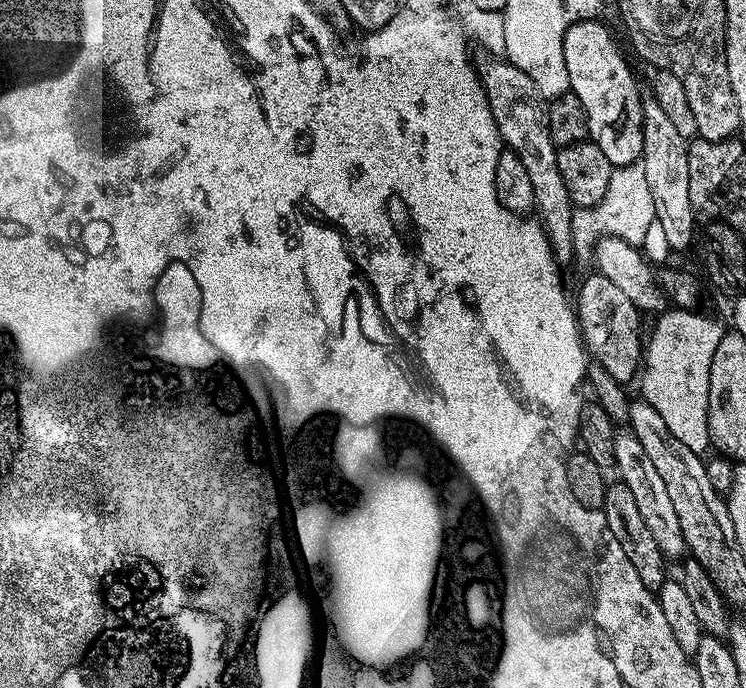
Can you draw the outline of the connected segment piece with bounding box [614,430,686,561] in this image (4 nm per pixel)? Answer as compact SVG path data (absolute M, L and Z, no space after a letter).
M620 430L614 438L614 458L616 459L615 471L620 471L619 479L626 486L630 486L630 491L634 493L638 511L642 513L642 519L650 529L650 534L654 534L654 542L658 542L658 550L662 550L662 554L669 561L676 559L679 561L686 552L682 538L682 525L678 522L678 513L674 510L674 505L670 502L666 482L662 482L658 470L654 470L654 462L650 462L650 454L646 454L642 442L638 442L638 438L632 431Z

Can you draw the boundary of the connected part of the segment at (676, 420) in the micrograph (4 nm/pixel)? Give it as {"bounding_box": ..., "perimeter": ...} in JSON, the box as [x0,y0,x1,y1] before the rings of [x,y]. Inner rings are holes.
{"bounding_box":[639,308,726,454],"perimeter":[[[672,308],[655,317],[656,325],[652,328],[652,337],[647,337],[646,347],[642,352],[642,375],[639,395],[670,426],[670,434],[678,438],[678,442],[686,442],[690,450],[704,454],[709,451],[708,442],[708,399],[710,398],[710,362],[714,362],[714,350],[718,350],[718,342],[722,342],[726,331],[712,316],[703,316],[703,311],[687,308]]]}

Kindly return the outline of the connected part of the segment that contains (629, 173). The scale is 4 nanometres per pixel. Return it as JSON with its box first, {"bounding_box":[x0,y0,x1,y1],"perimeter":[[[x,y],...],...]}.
{"bounding_box":[572,163,654,261],"perimeter":[[[643,163],[624,164],[612,171],[609,189],[597,206],[576,208],[572,214],[572,247],[575,257],[588,261],[593,257],[596,244],[604,236],[620,237],[628,244],[641,247],[654,214],[654,198],[647,185]]]}

